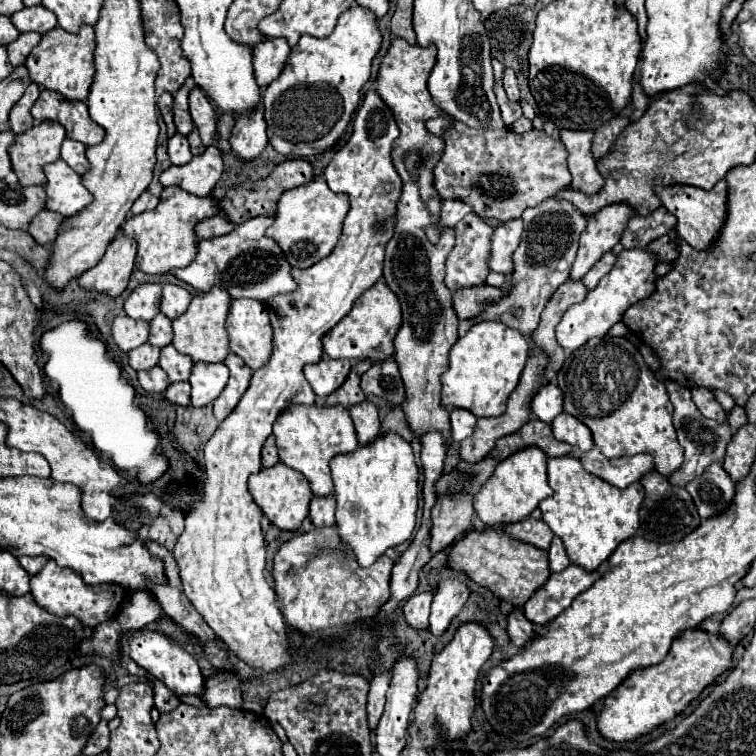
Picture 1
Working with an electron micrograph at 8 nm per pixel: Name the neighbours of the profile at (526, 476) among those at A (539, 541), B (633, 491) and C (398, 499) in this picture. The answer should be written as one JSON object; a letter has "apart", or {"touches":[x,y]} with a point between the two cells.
{"A":{"touches":[516,522]},"B":{"touches":[548,484]},"C":"apart"}

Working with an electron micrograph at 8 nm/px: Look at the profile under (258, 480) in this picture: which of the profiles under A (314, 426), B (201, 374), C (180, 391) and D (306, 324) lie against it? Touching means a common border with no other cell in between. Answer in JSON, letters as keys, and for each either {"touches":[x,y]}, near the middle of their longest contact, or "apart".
{"A":{"touches":[294,470]},"B":"apart","C":"apart","D":{"touches":[256,473]}}

